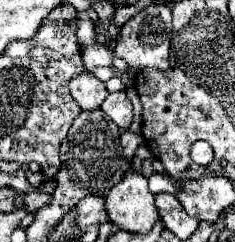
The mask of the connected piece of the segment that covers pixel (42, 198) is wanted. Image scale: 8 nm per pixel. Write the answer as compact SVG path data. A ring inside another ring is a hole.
M36 188L32 192L26 192L22 196L22 202L24 202L28 214L36 214L42 206L50 204L50 200L52 200L52 194L44 194L44 192L40 192L40 188Z

